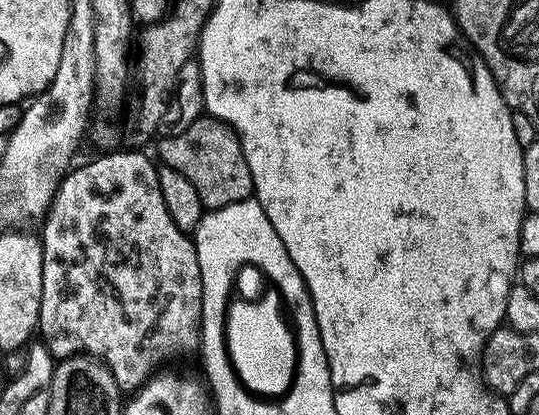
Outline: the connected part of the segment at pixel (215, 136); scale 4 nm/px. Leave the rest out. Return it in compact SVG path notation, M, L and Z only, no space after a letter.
M202 115L195 119L195 123L191 123L191 127L187 127L187 131L161 137L158 142L156 156L160 164L184 175L191 182L191 187L195 187L195 192L206 210L231 207L231 203L247 201L254 196L251 167L247 167L247 159L243 155L237 132L226 121Z

